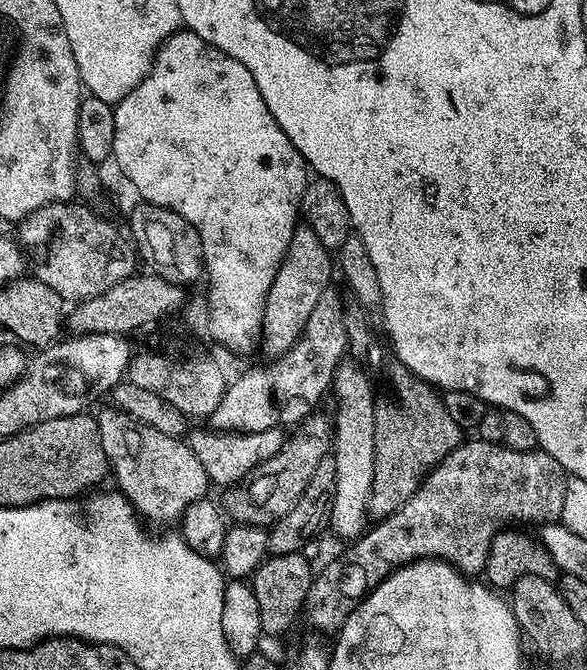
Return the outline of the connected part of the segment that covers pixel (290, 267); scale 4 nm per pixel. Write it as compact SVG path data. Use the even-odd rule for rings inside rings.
M296 227L290 238L290 246L274 274L274 282L270 282L264 303L258 348L260 344L268 358L285 356L296 345L310 322L310 313L314 311L314 306L318 306L318 298L322 298L322 290L333 283L332 272L334 276L334 260L330 249L322 246L322 242L318 242L308 227Z

